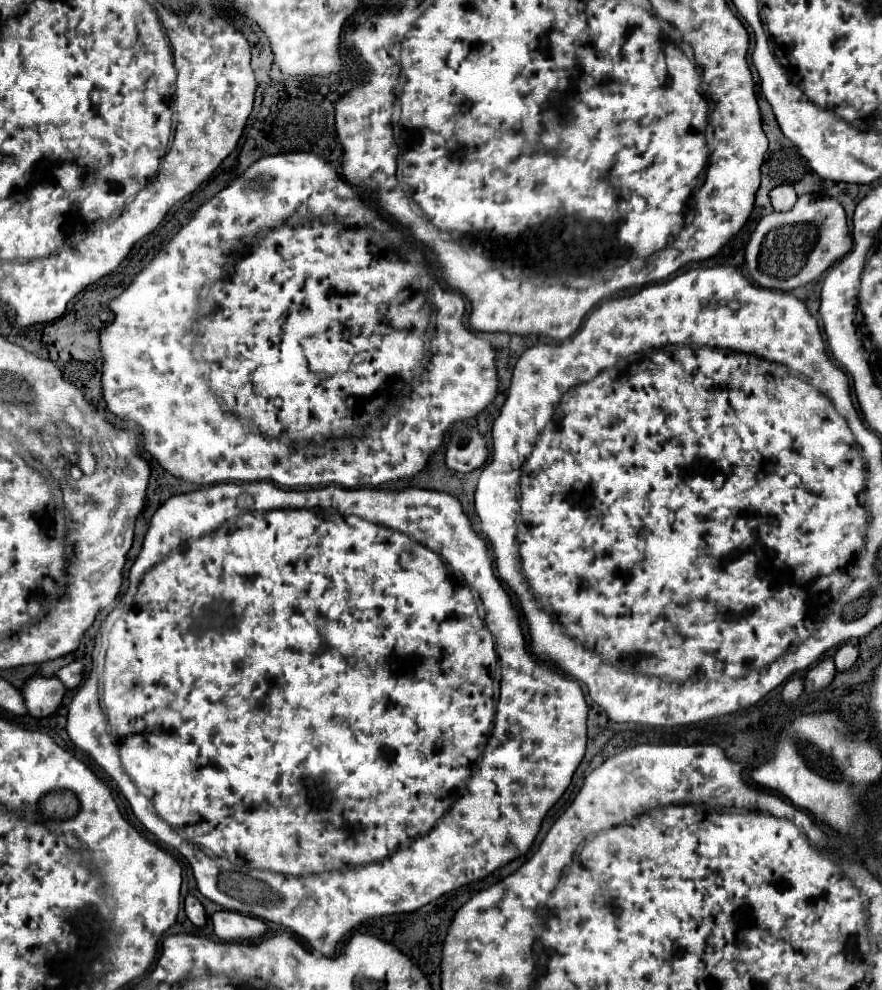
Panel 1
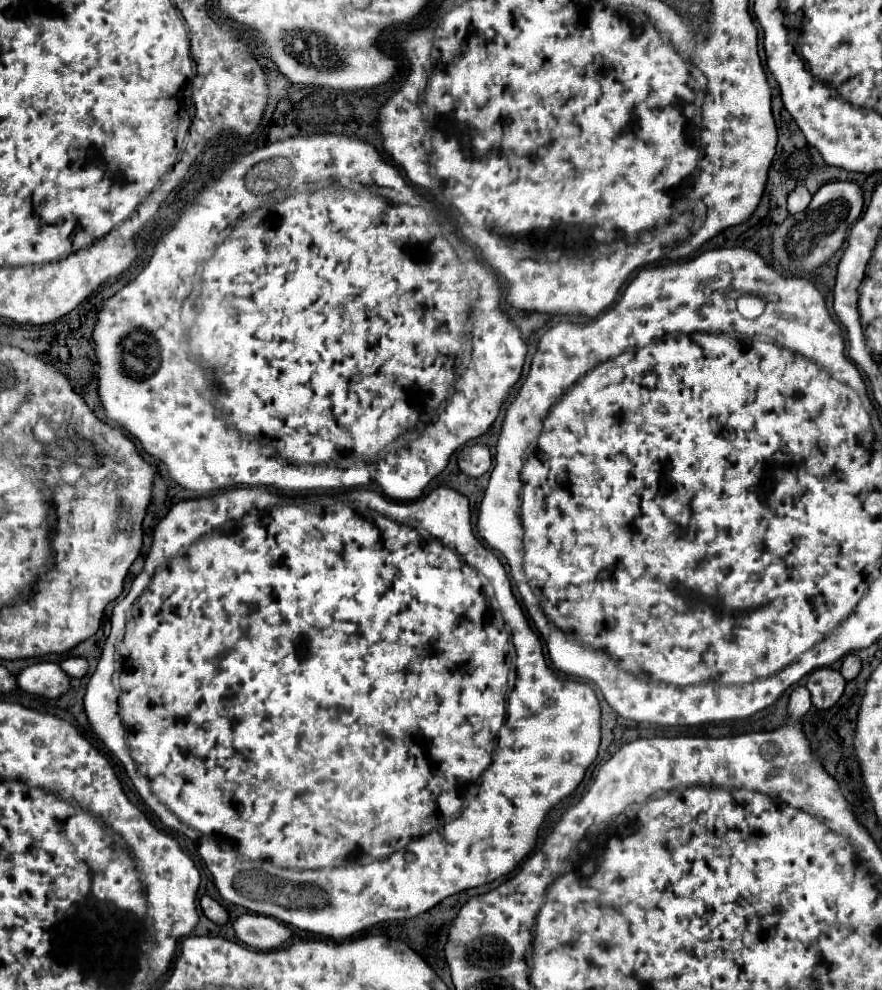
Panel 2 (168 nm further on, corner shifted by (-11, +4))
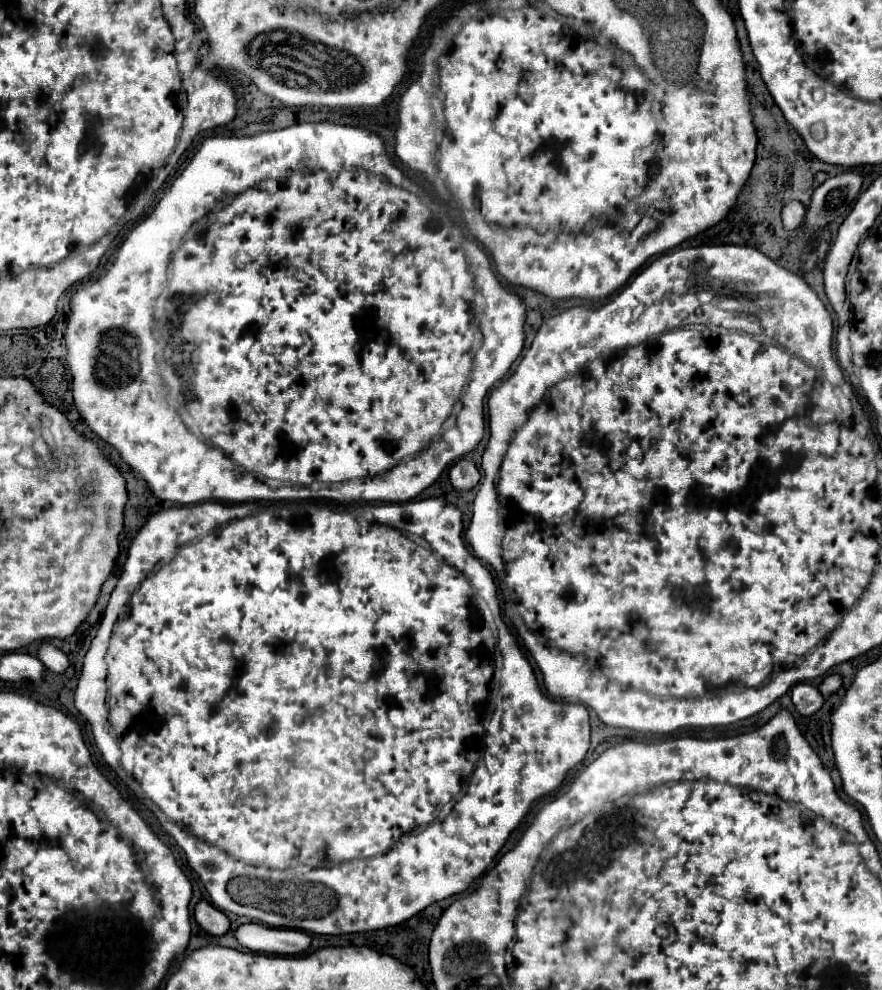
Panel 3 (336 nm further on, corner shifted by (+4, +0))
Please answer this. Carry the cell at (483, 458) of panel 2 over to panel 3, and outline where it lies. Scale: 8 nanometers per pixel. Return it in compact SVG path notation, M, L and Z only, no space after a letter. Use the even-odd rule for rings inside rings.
M458 460L450 468L450 482L456 490L470 490L478 484L478 480L480 480L478 468L468 460Z

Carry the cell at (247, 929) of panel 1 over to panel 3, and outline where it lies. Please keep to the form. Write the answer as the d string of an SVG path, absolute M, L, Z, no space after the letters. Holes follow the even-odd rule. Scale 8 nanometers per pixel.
M244 924L236 930L236 938L242 948L252 952L272 952L272 954L302 954L308 950L312 938L302 930L288 928L268 928L264 924Z

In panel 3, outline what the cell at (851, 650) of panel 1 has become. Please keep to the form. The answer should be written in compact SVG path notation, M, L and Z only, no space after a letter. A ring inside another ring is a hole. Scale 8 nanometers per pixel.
M830 674L830 676L826 676L822 680L822 684L818 686L818 690L820 690L820 694L824 694L824 698L830 698L840 686L842 686L842 678L838 674Z

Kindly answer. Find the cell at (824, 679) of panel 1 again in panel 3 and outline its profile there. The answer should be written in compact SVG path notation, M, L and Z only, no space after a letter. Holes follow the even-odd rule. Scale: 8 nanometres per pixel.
M800 682L792 688L792 702L798 714L802 716L812 716L814 712L818 712L824 704L824 696L820 694L820 690L808 682Z

